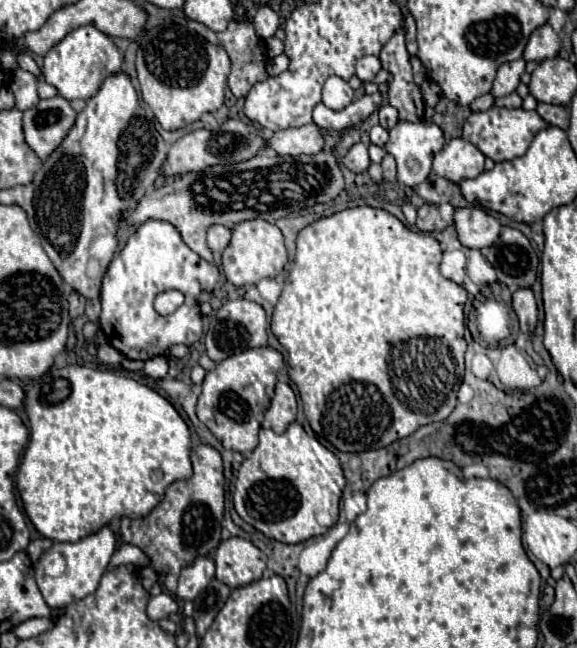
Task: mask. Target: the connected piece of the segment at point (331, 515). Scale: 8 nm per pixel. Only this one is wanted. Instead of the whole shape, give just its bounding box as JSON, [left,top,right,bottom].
[234,423,344,543]

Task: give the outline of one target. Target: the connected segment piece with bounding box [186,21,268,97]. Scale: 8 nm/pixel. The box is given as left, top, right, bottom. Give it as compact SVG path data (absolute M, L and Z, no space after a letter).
M186 21L186 25L194 31L198 31L206 41L214 43L214 37L216 37L216 43L226 47L226 53L230 55L230 61L232 61L232 69L230 69L230 75L228 75L228 87L230 91L234 93L234 97L246 97L246 93L250 91L250 87L262 79L268 77L266 73L266 55L264 55L264 43L258 43L254 37L258 37L254 33L254 25L248 23L248 21L230 21L226 31L222 33L216 33L212 29L208 29L206 25L202 23L196 23L196 21Z

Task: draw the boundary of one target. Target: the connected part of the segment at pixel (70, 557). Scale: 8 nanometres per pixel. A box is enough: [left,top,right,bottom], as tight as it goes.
[33,525,118,609]

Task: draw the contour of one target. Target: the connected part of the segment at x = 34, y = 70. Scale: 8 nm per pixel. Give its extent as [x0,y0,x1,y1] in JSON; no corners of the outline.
[18,55,42,77]

